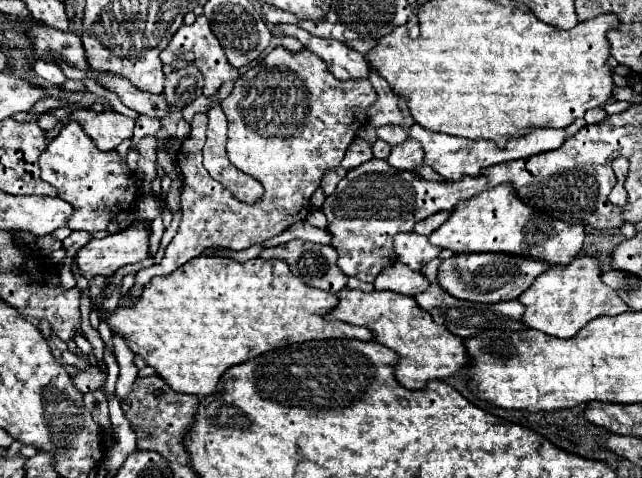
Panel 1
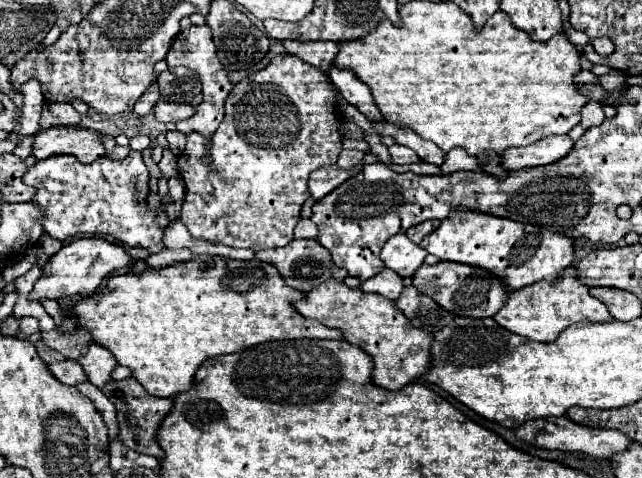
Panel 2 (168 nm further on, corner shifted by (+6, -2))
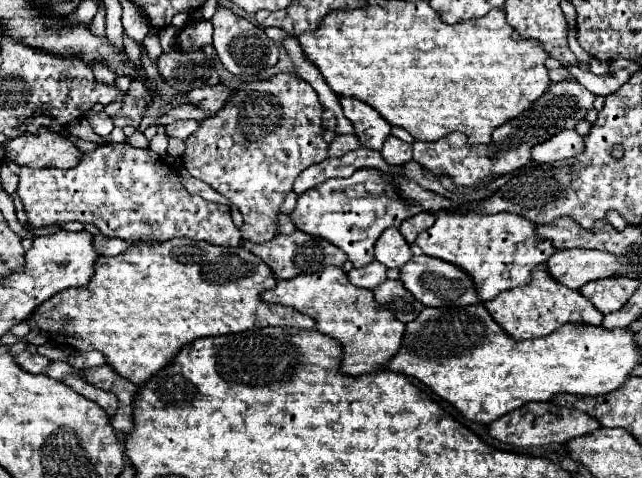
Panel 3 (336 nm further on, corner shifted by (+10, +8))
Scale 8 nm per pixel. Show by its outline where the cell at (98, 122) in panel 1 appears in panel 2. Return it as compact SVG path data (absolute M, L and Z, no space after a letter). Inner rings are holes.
M47 128L39 130L33 140L33 156L37 160L45 160L49 156L69 154L77 156L83 164L91 164L105 156L105 148L101 144L101 134L85 128Z

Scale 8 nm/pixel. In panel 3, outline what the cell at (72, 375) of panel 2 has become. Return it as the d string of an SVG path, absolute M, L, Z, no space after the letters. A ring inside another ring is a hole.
M21 352L17 354L17 362L23 370L29 370L33 374L45 374L47 368L51 366L51 360L41 356L41 354L31 354L31 352Z

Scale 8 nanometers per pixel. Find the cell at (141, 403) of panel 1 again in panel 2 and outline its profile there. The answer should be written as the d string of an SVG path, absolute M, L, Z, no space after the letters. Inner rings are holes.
M125 378L121 382L107 382L103 386L103 394L115 404L117 408L117 422L119 422L119 436L121 442L137 452L161 458L163 450L157 444L157 430L161 420L169 414L171 408L171 400L169 398L157 398L157 396L149 396L147 390L135 380L135 378Z

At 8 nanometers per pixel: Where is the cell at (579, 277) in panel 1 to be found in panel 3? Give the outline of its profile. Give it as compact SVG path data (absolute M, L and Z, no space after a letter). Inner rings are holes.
M541 264L537 266L537 270L533 270L533 280L527 286L501 292L497 298L485 302L485 308L489 310L493 320L515 340L547 336L565 322L585 322L585 324L603 322L601 310L597 310L593 302L589 302L579 290L569 290L567 286L557 282L549 274L547 264Z

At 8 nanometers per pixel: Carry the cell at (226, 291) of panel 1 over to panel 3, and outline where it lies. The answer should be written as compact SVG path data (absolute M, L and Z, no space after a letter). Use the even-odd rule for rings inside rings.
M173 238L157 246L129 246L129 250L119 256L101 256L89 286L81 290L57 292L53 298L45 300L27 322L31 328L45 330L55 344L67 344L79 352L103 352L111 368L141 386L159 370L169 366L185 344L191 344L197 338L235 334L265 326L315 328L317 322L311 316L305 316L289 306L267 304L261 300L261 292L273 290L275 286L277 278L273 276L271 268L243 246L229 250L205 240L195 242L187 238Z

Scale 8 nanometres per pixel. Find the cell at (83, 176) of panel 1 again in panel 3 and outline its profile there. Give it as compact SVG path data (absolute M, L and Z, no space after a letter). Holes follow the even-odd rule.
M127 142L121 144L105 144L97 150L83 154L81 162L75 168L69 170L57 170L57 168L25 168L21 166L19 172L19 188L17 194L23 202L25 214L29 224L67 224L67 222L83 222L83 224L95 224L99 230L103 230L109 238L121 238L129 244L153 244L165 242L171 238L191 238L191 240L205 240L219 246L239 246L241 232L231 220L229 206L213 204L203 200L201 196L189 194L183 184L179 182L179 176L175 170L161 162L161 158L153 150L135 148Z

